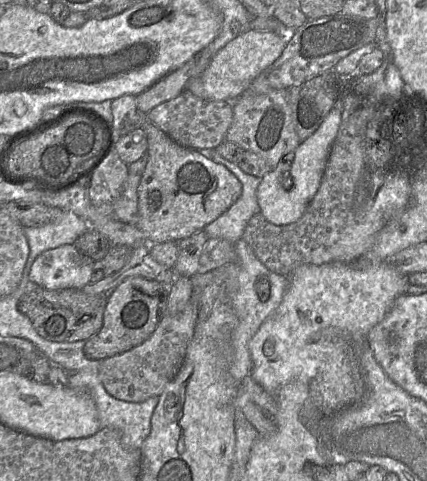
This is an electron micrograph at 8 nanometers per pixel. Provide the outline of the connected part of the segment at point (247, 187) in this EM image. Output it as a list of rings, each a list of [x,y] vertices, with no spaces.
[[[216,149],[196,150],[212,161],[225,166],[242,184],[242,193],[238,200],[225,213],[203,229],[208,239],[219,238],[235,244],[242,238],[249,220],[260,213],[257,189],[261,178],[246,174],[238,165],[220,156]]]

